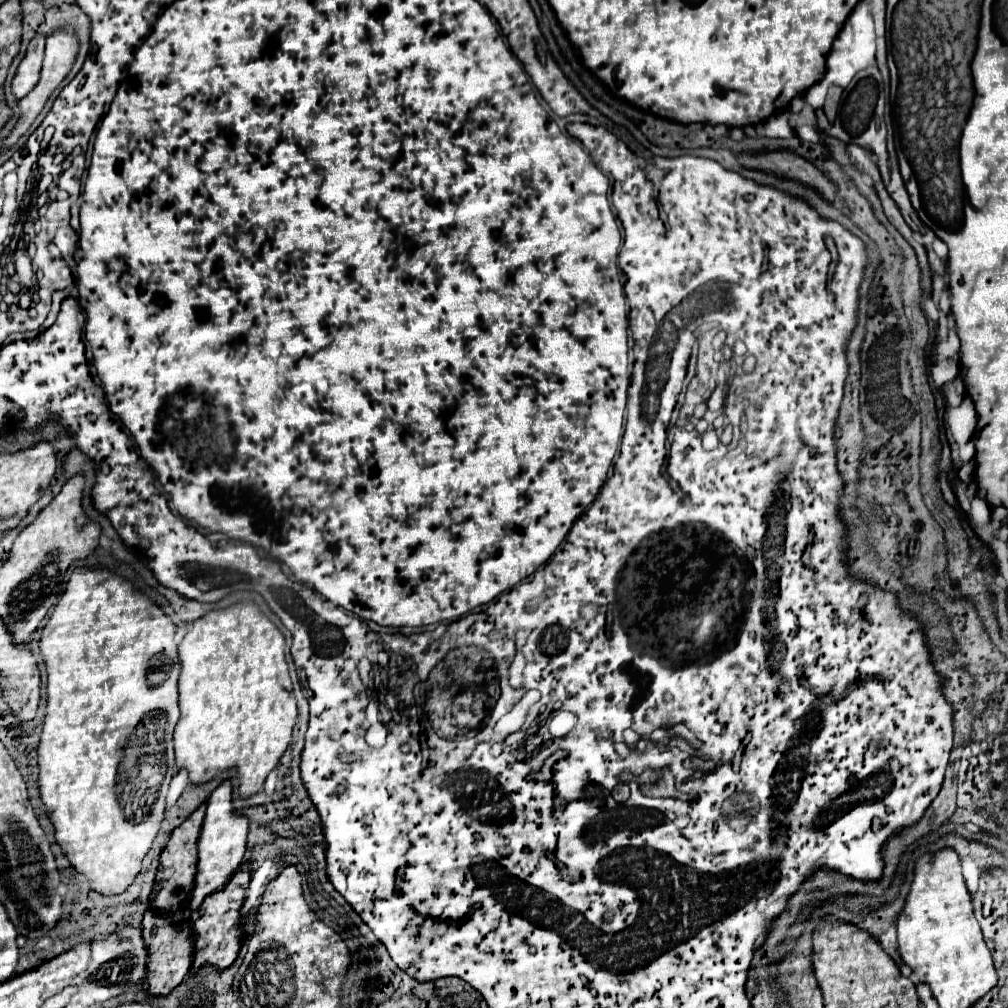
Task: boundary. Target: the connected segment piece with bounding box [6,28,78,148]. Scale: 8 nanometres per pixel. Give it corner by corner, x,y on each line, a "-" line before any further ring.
62,28
62,32
54,32
54,36
48,36
46,40
46,56
44,56
44,66
42,66
42,76
40,76
40,82
34,86
34,90
30,94
26,94
26,98
22,98
18,102
20,110
22,110
22,118
18,122
18,126
14,128
12,136
6,138
6,148
16,144
18,138
30,128
30,124
36,120
36,116
42,112
46,100
50,98
50,94
60,86
60,82
68,76
68,72
72,70
72,64
78,56
78,36
74,36
74,32
70,32
70,28

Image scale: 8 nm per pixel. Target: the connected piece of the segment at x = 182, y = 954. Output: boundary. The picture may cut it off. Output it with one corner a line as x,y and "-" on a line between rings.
152,910
146,912
142,922
142,938
148,950
148,962
146,962
146,978
142,984
142,990
150,996
168,996
188,974
192,964
192,950
194,942
190,936
188,922
174,924
170,922
170,916
166,914
154,914

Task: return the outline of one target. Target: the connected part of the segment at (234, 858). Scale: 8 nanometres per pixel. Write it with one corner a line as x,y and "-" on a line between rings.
230,780
222,782
210,796
206,804
206,816
198,838
198,870
194,880
194,890
188,908
196,910
202,900
226,886
230,876
240,868
246,854
246,834
248,834
248,818
238,816
232,808
232,786

